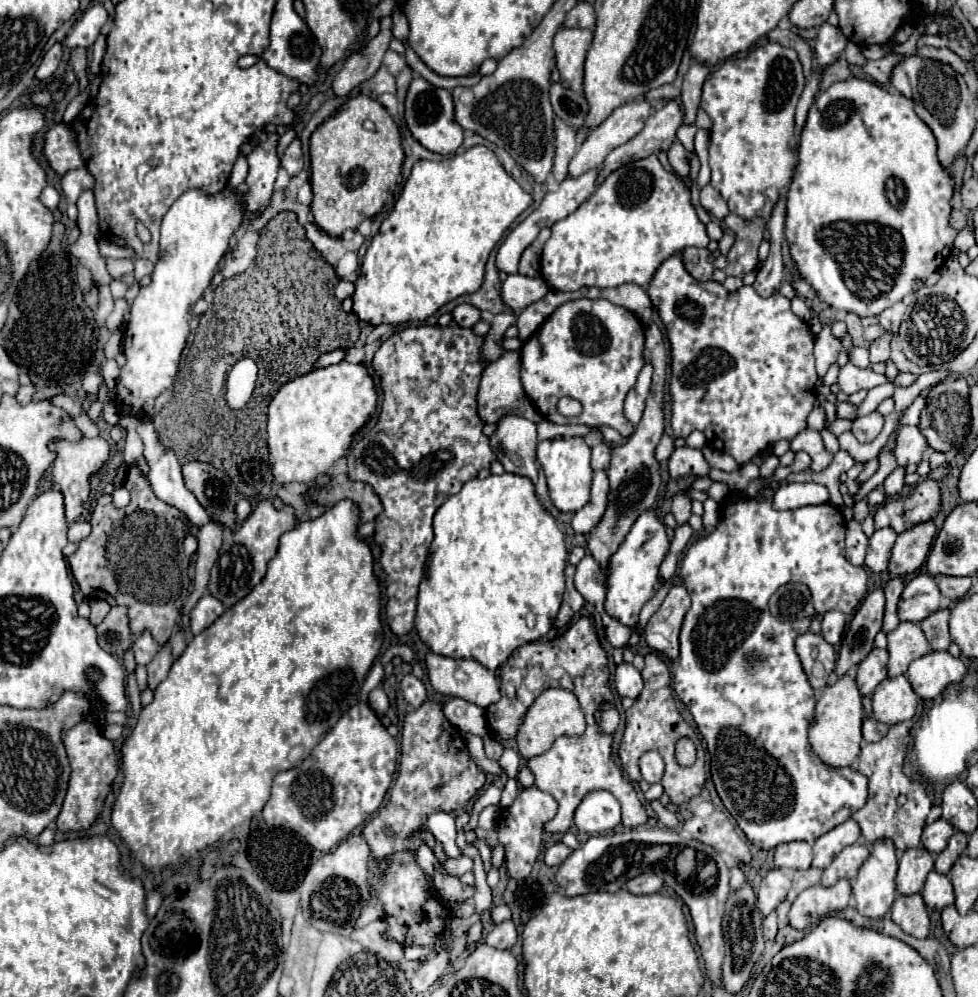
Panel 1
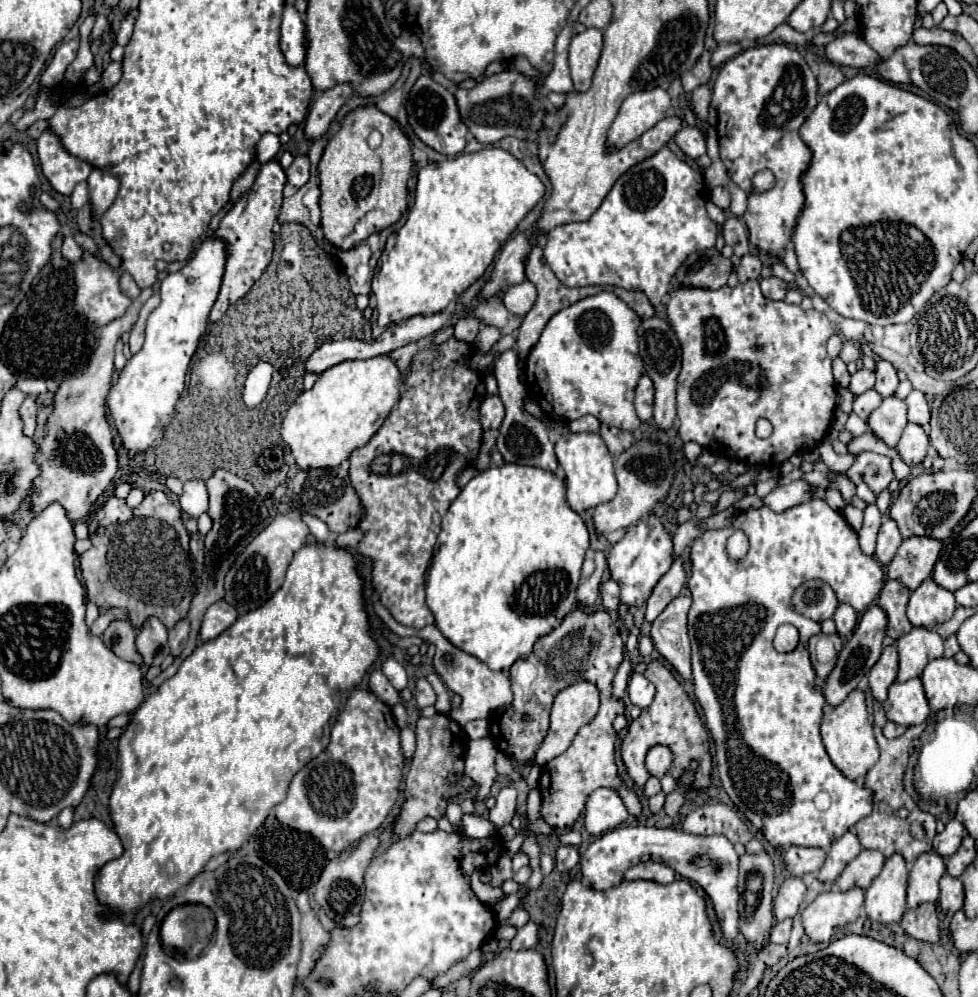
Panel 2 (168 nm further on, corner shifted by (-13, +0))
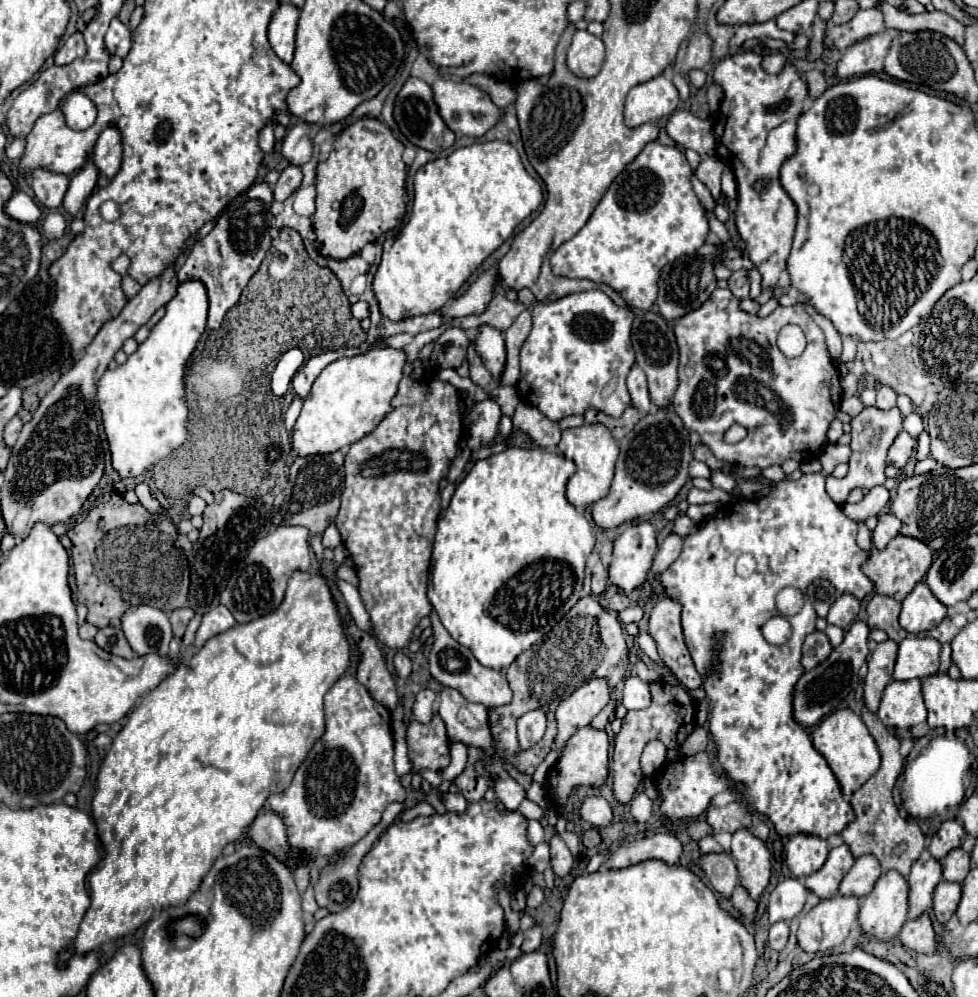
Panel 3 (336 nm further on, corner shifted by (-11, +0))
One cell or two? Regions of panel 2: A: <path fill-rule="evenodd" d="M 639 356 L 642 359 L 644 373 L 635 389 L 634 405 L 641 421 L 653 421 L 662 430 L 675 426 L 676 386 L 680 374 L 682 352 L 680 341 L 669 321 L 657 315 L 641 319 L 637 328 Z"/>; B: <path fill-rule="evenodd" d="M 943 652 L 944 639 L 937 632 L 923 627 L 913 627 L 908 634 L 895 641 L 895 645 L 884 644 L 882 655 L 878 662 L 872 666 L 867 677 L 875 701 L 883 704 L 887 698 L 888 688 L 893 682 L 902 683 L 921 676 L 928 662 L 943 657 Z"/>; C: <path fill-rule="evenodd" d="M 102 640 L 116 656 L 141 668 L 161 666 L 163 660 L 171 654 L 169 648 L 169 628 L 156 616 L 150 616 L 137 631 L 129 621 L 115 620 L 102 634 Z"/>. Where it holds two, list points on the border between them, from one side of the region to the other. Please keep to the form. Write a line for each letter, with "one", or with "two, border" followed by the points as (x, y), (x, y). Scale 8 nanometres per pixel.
A: two, border (644, 373), (653, 384), (653, 420)
B: two, border (895, 645), (898, 654), (896, 680)
C: two, border (137, 631), (134, 642), (137, 651), (141, 655), (144, 667)

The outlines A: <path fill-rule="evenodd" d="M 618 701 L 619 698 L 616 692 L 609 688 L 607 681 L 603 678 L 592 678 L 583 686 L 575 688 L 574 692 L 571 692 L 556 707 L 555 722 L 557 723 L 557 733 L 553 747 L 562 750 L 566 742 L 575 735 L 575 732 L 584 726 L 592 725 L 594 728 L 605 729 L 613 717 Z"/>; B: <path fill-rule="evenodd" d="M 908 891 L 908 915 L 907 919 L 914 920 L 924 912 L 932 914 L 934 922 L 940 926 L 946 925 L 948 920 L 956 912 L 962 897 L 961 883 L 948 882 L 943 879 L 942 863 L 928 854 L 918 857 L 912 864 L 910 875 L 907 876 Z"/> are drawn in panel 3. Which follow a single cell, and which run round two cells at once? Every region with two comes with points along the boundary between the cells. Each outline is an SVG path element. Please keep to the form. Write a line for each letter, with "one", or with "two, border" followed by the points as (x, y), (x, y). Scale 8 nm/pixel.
A: two, border (614, 692), (591, 720), (591, 724)
B: two, border (942, 878), (933, 890), (931, 912)

